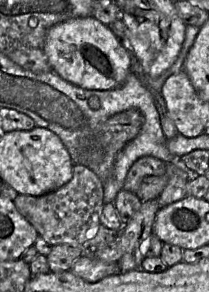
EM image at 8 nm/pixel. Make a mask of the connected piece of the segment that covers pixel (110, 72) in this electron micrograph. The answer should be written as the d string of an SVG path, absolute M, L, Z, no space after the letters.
M93 17L74 18L52 26L46 34L44 51L52 71L62 79L87 90L112 90L131 73L133 56L111 29Z

